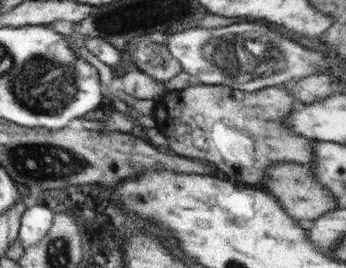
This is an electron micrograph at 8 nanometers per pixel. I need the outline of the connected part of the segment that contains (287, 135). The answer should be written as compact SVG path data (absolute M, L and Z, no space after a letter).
M192 84L179 90L169 90L156 100L153 117L157 127L168 140L171 153L188 158L206 160L223 171L231 181L244 181L251 187L261 186L266 176L266 168L276 162L294 162L308 164L314 160L312 146L316 140L290 133L286 127L286 116L292 108L299 107L301 102L281 86L265 87L254 92L224 87L224 85Z

